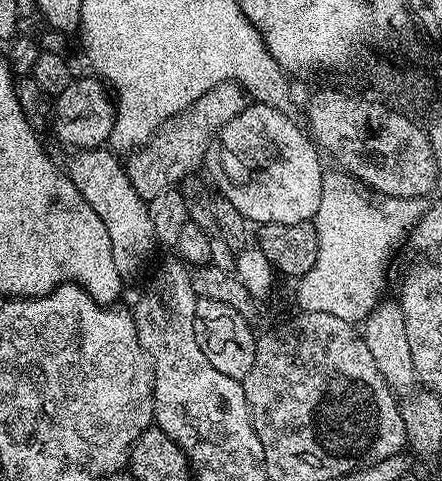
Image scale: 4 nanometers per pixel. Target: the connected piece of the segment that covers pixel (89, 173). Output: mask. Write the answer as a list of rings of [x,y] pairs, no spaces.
[[[110,147],[85,148],[72,156],[75,157],[65,164],[67,176],[73,186],[81,190],[81,198],[85,198],[85,202],[97,210],[101,222],[105,222],[105,230],[113,246],[113,263],[117,266],[117,274],[124,282],[131,282],[157,249],[153,222],[149,222],[147,201],[139,197],[137,190],[133,190],[133,182],[129,182],[124,161]]]

